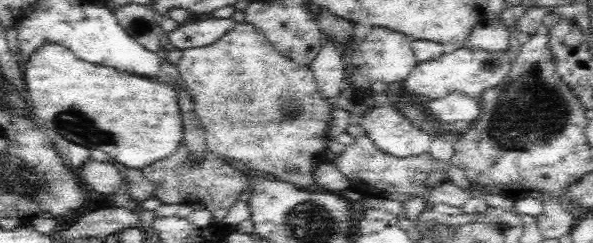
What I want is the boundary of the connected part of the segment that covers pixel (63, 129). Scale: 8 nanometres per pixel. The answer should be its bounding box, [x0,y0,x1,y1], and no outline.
[23,44,185,169]

